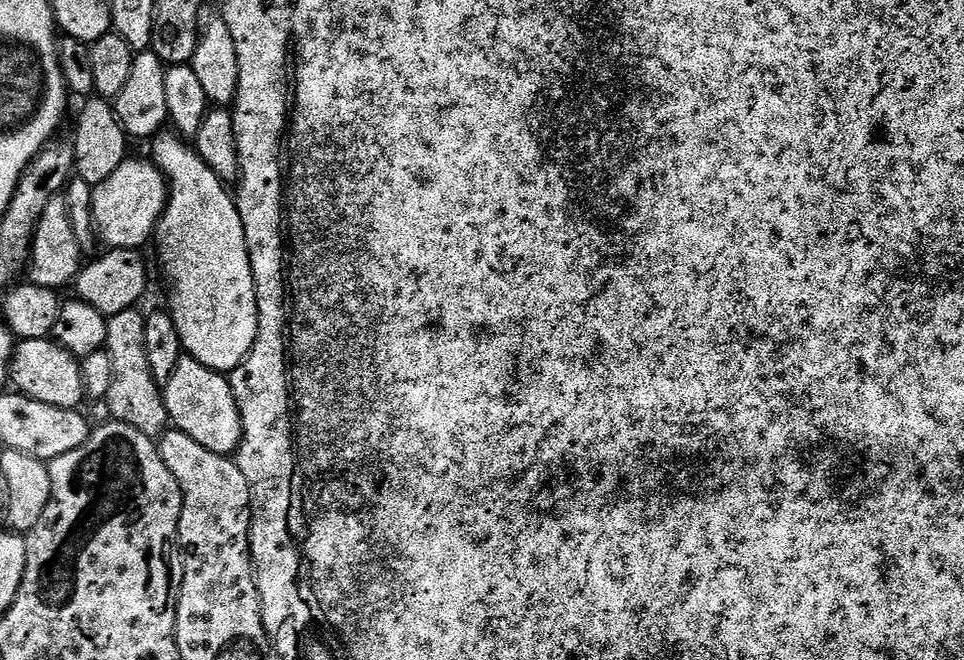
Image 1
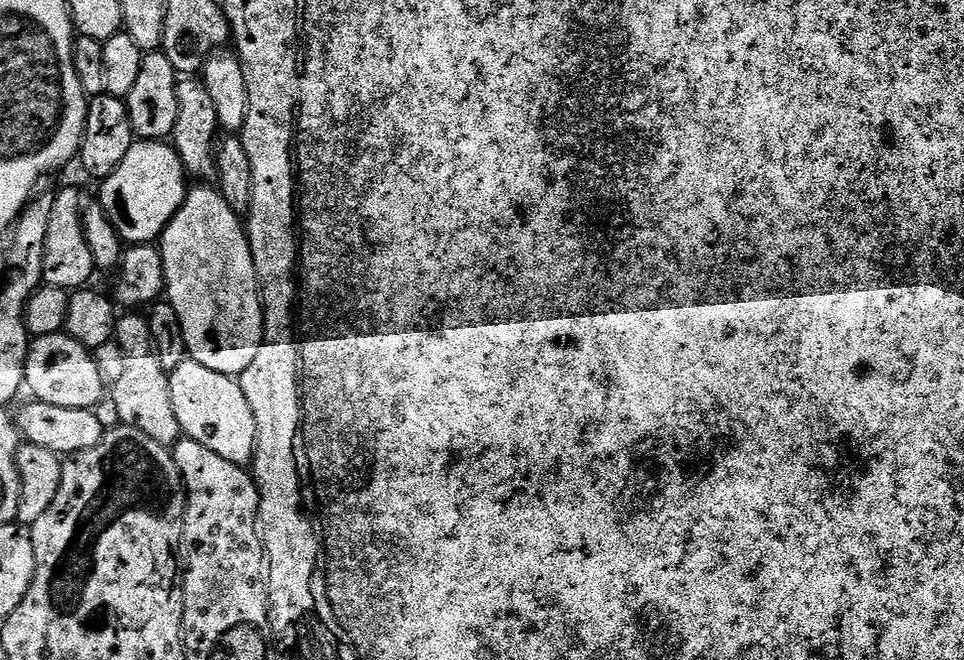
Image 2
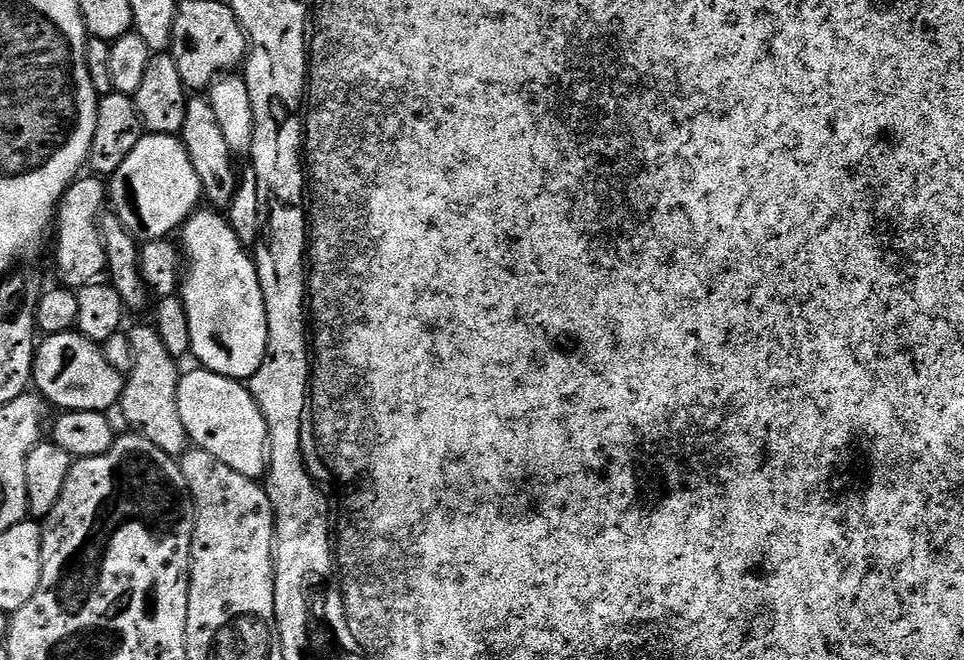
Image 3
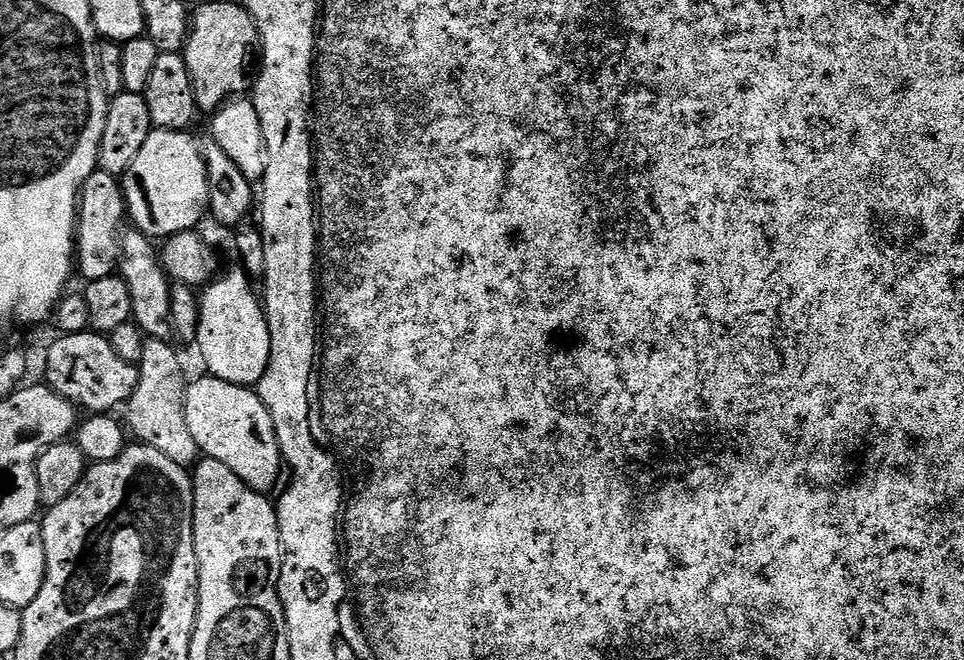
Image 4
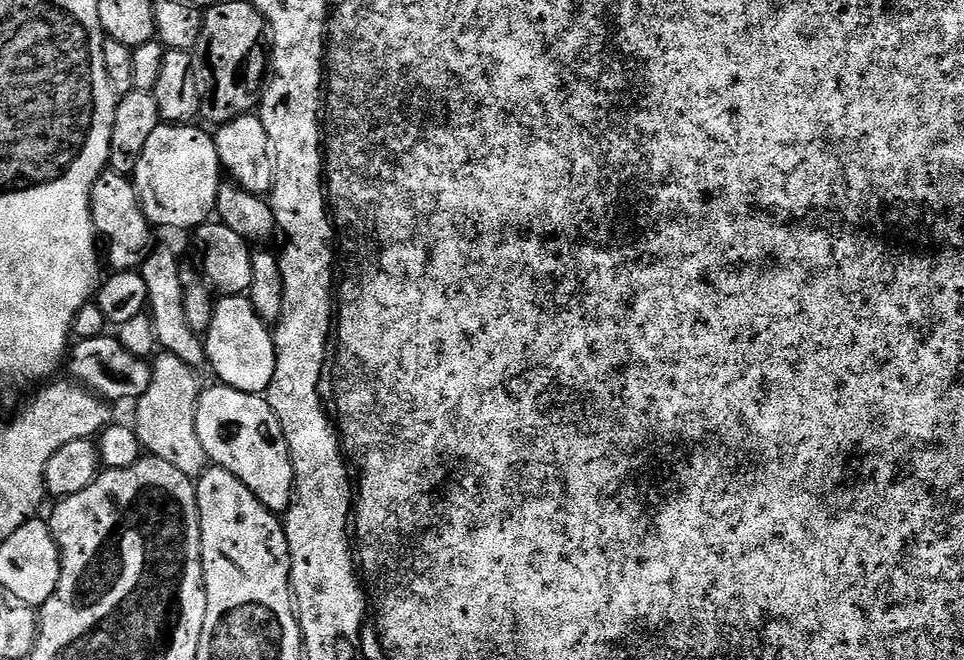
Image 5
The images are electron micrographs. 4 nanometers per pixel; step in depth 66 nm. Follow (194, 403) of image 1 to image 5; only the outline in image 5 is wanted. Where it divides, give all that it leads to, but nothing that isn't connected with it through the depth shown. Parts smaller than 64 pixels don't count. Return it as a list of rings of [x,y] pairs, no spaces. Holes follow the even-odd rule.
[[[219,382],[213,385],[213,388],[205,387],[201,391],[200,400],[196,403],[198,438],[202,438],[202,446],[206,450],[209,461],[217,468],[230,470],[230,474],[238,477],[271,512],[287,513],[296,486],[296,471],[276,411],[268,405],[263,395],[234,390],[227,384]]]

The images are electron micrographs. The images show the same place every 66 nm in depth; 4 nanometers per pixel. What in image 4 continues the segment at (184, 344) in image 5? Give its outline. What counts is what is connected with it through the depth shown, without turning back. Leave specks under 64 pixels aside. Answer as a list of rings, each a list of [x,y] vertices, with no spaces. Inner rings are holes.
[[[128,231],[120,237],[118,275],[126,282],[126,286],[130,286],[132,320],[144,331],[145,337],[153,340],[168,340],[172,327],[170,306],[173,289],[170,287],[166,270],[160,262],[157,245],[152,245],[155,243],[142,232]]]

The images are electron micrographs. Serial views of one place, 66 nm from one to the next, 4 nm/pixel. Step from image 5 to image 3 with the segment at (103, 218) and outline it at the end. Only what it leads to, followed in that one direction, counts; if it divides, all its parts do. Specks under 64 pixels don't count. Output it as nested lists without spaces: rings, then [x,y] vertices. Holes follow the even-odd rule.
[[[95,174],[81,175],[64,191],[54,221],[56,276],[63,287],[79,290],[85,284],[99,281],[105,275],[108,263],[104,243],[100,240],[98,221],[105,211],[107,200],[108,190],[105,181]]]

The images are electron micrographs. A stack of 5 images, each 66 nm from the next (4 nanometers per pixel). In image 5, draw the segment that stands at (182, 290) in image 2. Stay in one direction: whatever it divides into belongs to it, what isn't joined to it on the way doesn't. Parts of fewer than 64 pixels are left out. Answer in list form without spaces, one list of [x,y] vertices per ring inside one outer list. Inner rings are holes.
[[[247,295],[224,296],[215,301],[216,309],[203,337],[207,363],[216,371],[215,379],[234,390],[267,393],[274,378],[276,341],[269,325],[261,320]]]

